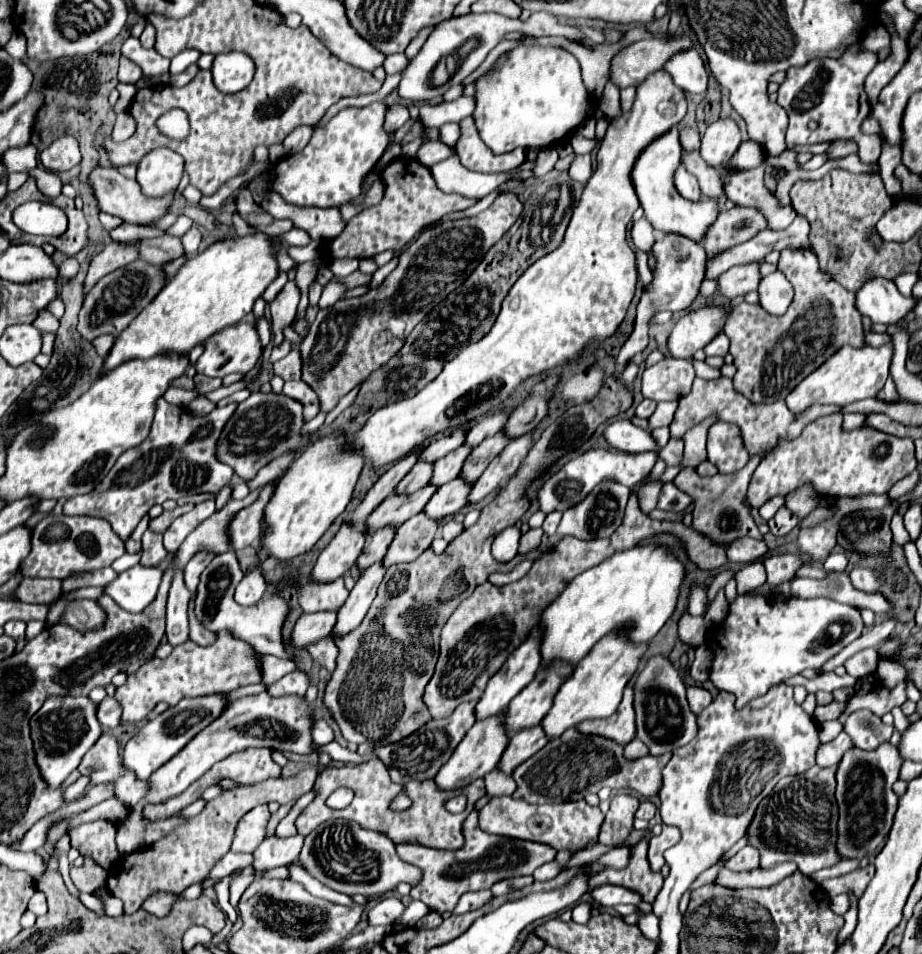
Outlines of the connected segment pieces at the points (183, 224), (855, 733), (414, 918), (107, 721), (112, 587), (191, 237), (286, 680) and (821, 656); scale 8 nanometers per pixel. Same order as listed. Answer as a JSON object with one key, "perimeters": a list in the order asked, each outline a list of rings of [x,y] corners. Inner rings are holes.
{"perimeters":[[[[179,215],[179,217],[177,217],[177,221],[167,229],[167,233],[169,233],[169,235],[175,235],[175,237],[181,237],[181,235],[191,227],[191,225],[193,225],[193,221],[191,221],[189,217]]],[[[859,709],[851,715],[847,715],[847,721],[843,725],[843,731],[851,737],[851,741],[861,749],[875,749],[883,741],[889,741],[893,727],[887,727],[881,723],[877,715],[873,715],[867,709]]],[[[411,901],[411,905],[405,909],[405,913],[397,919],[397,923],[403,923],[403,925],[409,925],[413,927],[421,917],[425,917],[429,913],[429,907],[423,903],[423,901]]],[[[105,697],[99,705],[97,705],[97,719],[103,727],[113,729],[119,725],[121,721],[121,707],[113,697]]],[[[135,565],[105,585],[103,593],[109,595],[125,611],[141,613],[157,597],[161,577],[163,571],[159,567]]],[[[193,225],[193,227],[181,237],[181,243],[183,243],[183,247],[185,247],[185,255],[187,255],[187,257],[193,257],[193,255],[197,253],[199,243],[201,243],[201,233],[199,233],[197,225]]],[[[293,671],[289,675],[285,675],[283,679],[279,679],[277,683],[267,687],[267,693],[273,697],[281,697],[281,695],[305,695],[309,687],[309,677],[303,671]]],[[[739,595],[735,603],[729,605],[729,617],[723,625],[715,627],[711,631],[713,643],[711,649],[715,653],[713,659],[713,673],[711,681],[717,689],[729,691],[737,697],[737,707],[743,707],[757,695],[765,693],[771,685],[781,683],[787,677],[793,677],[801,673],[803,669],[817,669],[821,667],[827,659],[831,659],[835,653],[839,653],[845,645],[855,641],[865,623],[857,607],[851,605],[841,605],[833,599],[817,597],[817,599],[797,599],[791,597],[789,601],[771,601],[765,597],[749,597],[749,595]]]]}

